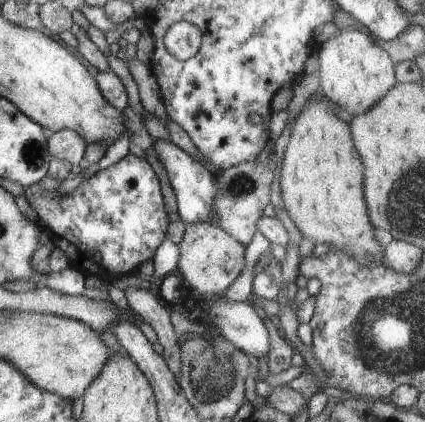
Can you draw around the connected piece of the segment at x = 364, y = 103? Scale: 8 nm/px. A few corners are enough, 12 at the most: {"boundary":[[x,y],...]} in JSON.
{"boundary":[[336,29],[319,49],[325,98],[354,118],[398,83],[386,51]]}

